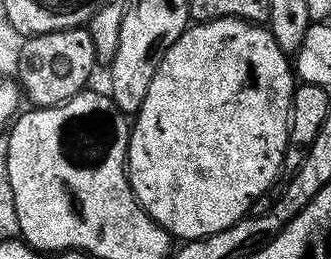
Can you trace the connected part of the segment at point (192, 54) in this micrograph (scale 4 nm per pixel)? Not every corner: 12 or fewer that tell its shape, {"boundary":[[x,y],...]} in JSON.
{"boundary":[[190,23],[129,134],[181,242],[282,175],[295,69],[268,27]]}

